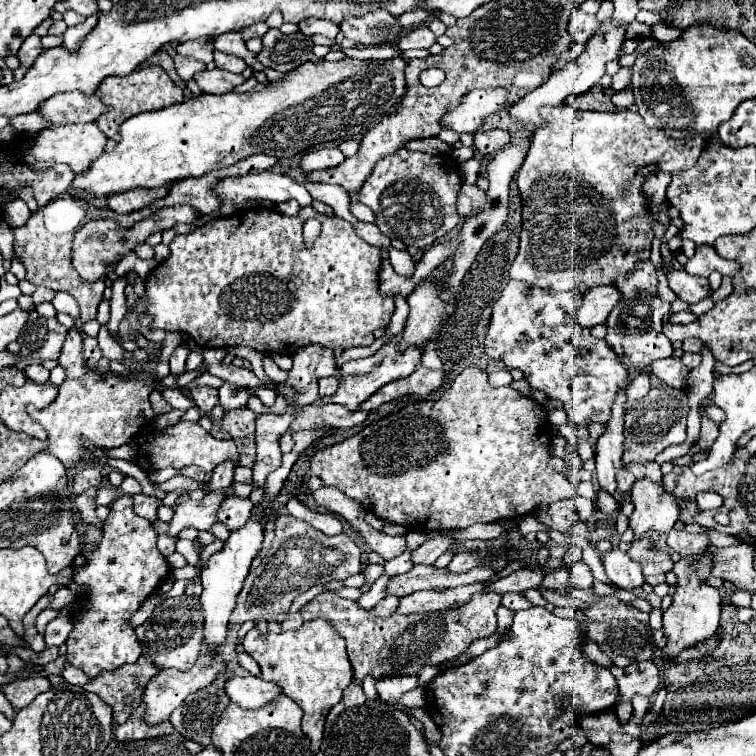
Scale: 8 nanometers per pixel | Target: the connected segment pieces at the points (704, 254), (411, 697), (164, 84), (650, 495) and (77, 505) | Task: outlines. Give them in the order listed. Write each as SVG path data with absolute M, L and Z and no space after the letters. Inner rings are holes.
M696 247L694 257L690 257L684 267L686 267L686 271L690 271L692 275L698 275L698 277L710 277L710 273L714 273L714 271L718 271L720 275L734 277L740 271L740 265L736 261L722 259L714 251L714 247Z
M416 687L412 691L409 691L402 695L400 699L400 705L408 707L408 709L418 709L425 706L424 699L425 690L422 687Z
M150 65L150 67L144 67L144 69L138 69L138 71L132 71L130 75L126 77L120 77L120 75L112 75L112 77L106 77L96 95L102 99L102 103L108 107L106 113L102 113L96 123L100 127L100 131L108 137L108 139L114 139L114 141L120 141L120 133L118 133L118 127L138 115L138 113L144 113L144 111L158 111L158 109L164 109L164 107L170 107L170 105L176 105L180 101L184 101L184 93L178 85L174 85L174 81L166 75L166 71L160 67L160 65Z
M648 477L634 481L630 489L630 499L634 503L630 527L636 537L644 535L648 529L668 533L678 521L678 503L674 495L664 491L660 483L650 481Z
M92 487L92 489L84 491L82 495L74 497L74 509L76 509L76 513L80 515L80 519L82 519L84 523L104 527L104 521L100 521L100 519L96 517L96 503L94 503L94 501L96 501L96 489L98 489L98 487Z

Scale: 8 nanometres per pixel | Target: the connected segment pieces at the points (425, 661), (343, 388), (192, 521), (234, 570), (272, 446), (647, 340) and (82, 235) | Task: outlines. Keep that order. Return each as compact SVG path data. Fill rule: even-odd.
M324 591L314 597L308 605L304 605L302 619L326 619L334 625L340 637L346 639L348 657L352 663L352 653L360 655L364 651L374 659L374 679L386 675L416 675L424 665L440 665L456 659L466 653L470 643L476 639L490 637L496 633L496 609L500 607L502 595L498 593L478 593L470 603L434 613L418 613L418 615L390 615L386 619L374 619L370 611L360 609L356 601L342 599L332 591Z
M402 333L396 335L390 343L382 345L372 357L366 359L358 359L358 361L348 361L342 365L342 377L340 377L340 387L336 391L336 395L332 397L320 397L316 401L316 405L326 405L326 403L364 403L372 393L376 393L382 385L408 377L412 375L422 359L424 349L422 347L408 347L406 351L398 351L398 343L402 339Z
M234 487L225 491L207 493L202 501L192 501L190 497L178 503L174 508L174 515L170 521L168 537L176 537L184 527L194 527L199 531L208 531L216 523L218 509L228 497L236 495Z
M252 517L242 529L230 533L230 539L224 543L224 549L214 553L200 571L200 583L204 587L204 591L200 595L200 603L202 603L202 611L204 611L204 619L206 619L204 621L204 645L206 645L206 651L210 651L210 653L214 653L214 647L224 643L224 639L226 639L228 617L236 605L236 595L242 589L242 583L250 569L250 563L262 547L262 537L264 537L262 525Z
M288 407L286 415L260 415L256 419L256 465L254 465L254 485L264 487L266 477L282 465L280 453L280 435L288 431L292 423L292 407Z
M640 261L632 271L616 277L614 287L618 287L622 299L606 319L606 341L610 347L614 347L618 359L630 371L630 381L634 381L640 369L650 365L652 359L664 359L672 355L672 343L662 335L662 317L670 311L670 303L658 297L658 275L650 261Z
M178 205L178 207L162 209L162 211L154 213L148 219L142 219L142 221L134 223L128 229L122 227L122 225L118 225L116 221L110 221L110 219L94 219L94 221L82 225L78 229L78 233L74 235L74 241L72 241L72 265L80 273L80 277L86 279L86 281L90 281L90 283L106 279L110 275L110 271L114 269L114 265L124 255L128 255L138 245L142 245L152 233L172 229L178 223L192 223L196 217L198 217L198 213L194 211L194 207L190 207L190 205Z

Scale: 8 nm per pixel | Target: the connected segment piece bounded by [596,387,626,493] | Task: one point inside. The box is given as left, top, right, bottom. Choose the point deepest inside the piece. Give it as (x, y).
(609, 447)

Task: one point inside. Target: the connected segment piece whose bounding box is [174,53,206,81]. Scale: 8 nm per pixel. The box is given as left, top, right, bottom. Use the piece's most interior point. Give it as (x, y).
(186, 66)

